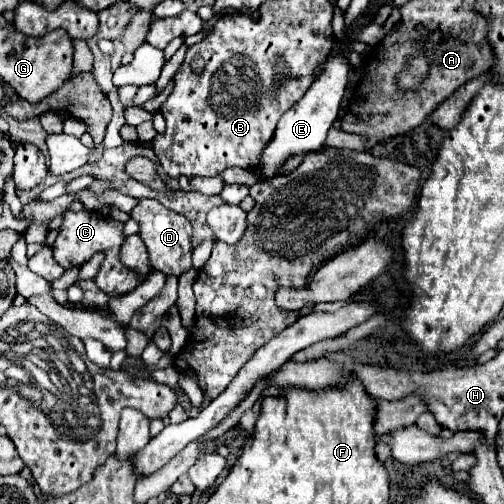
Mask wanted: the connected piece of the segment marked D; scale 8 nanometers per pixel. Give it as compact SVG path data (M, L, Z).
M139 200L139 204L131 212L131 218L135 218L141 224L139 236L147 246L147 254L149 254L149 262L153 270L159 270L167 276L171 274L181 276L183 272L191 268L191 254L193 254L191 224L185 216L167 210L157 200Z

